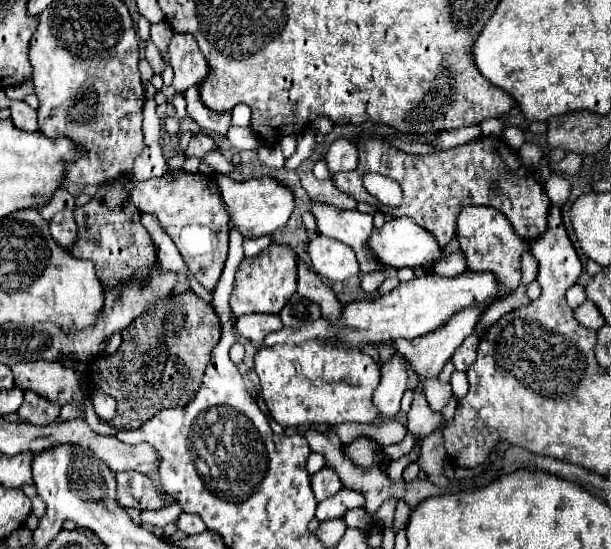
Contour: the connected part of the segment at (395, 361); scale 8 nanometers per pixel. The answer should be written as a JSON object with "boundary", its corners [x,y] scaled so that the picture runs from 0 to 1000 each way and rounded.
{"boundary":[[[643,645],[627,667],[624,667],[624,692],[614,707],[610,732],[620,743],[627,761],[643,761],[656,743],[653,732],[660,725],[660,714],[666,710],[666,670],[669,659],[656,652],[656,645]]]}

